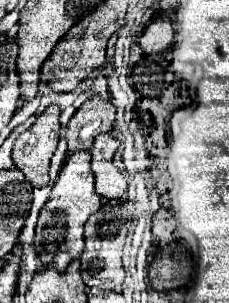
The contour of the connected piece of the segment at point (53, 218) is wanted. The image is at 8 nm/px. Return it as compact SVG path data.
M80 150L64 162L52 194L40 210L34 246L42 268L54 268L62 274L72 260L80 258L84 250L84 224L100 210L100 206L100 196L94 192L94 174L90 172L90 152Z

